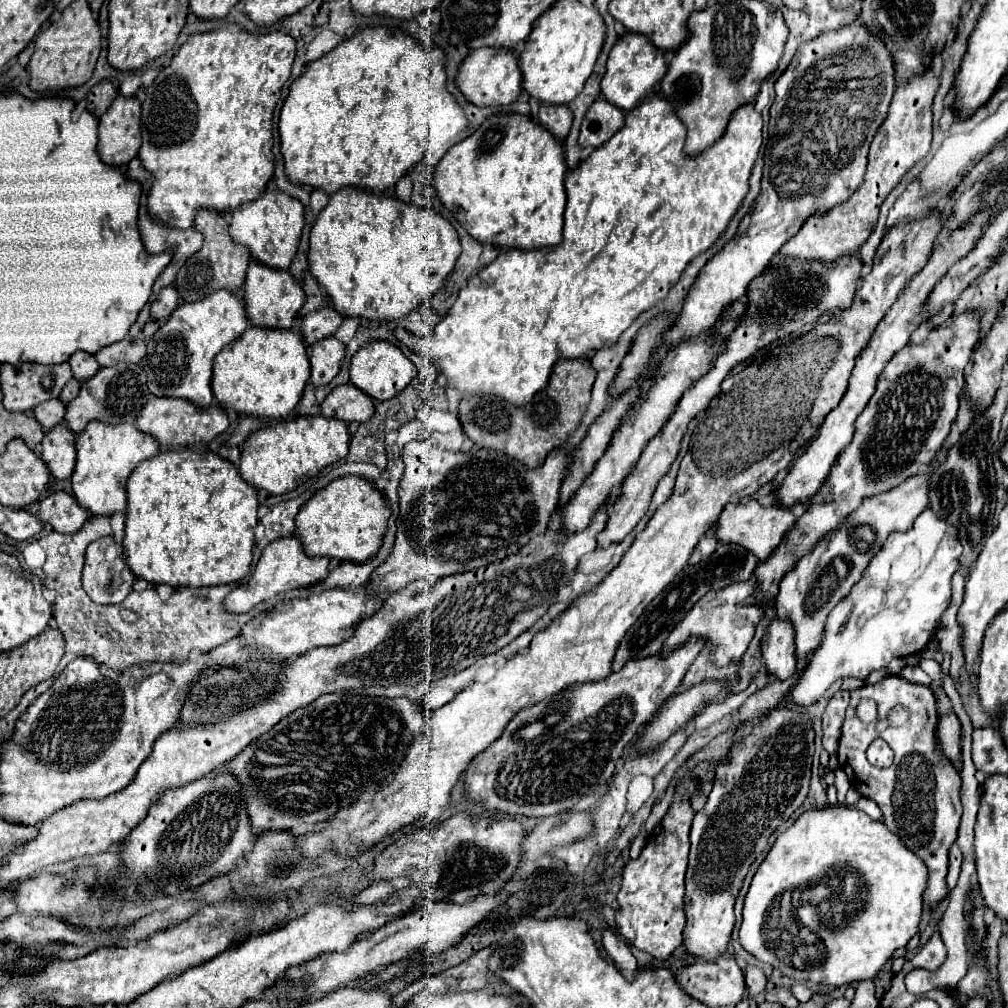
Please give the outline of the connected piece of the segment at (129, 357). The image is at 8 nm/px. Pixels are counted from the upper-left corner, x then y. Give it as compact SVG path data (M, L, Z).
M149 305L143 307L143 311L139 313L137 321L133 323L133 327L129 329L127 337L119 343L113 343L109 347L105 347L103 351L97 353L97 361L101 367L109 367L115 365L119 361L127 361L127 363L139 363L145 355L145 343L141 343L141 331L143 325L149 321Z

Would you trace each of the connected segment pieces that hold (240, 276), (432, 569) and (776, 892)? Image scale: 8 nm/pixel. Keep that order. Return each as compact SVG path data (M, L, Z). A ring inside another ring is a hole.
M201 209L195 217L193 227L199 233L203 233L205 241L203 241L203 247L185 261L185 265L181 267L181 271L177 273L177 279L173 283L177 293L179 293L181 303L199 301L199 299L203 299L203 297L207 297L207 295L211 295L213 291L219 291L219 289L229 289L231 293L239 293L241 287L243 287L243 281L245 281L247 265L251 263L249 251L245 251L245 247L233 243L231 235L227 231L229 225L227 225L225 217L215 213L215 211Z
M411 441L403 449L405 473L399 483L399 519L397 519L397 539L387 561L373 571L365 583L369 597L383 595L385 591L395 593L415 579L425 579L429 583L441 581L441 577L475 571L495 563L495 559L505 559L507 555L519 551L535 535L547 531L549 517L559 503L559 487L573 461L575 447L563 443L553 453L547 455L545 463L537 469L529 469L517 459L509 459L503 453L477 449L473 453L447 451L429 441Z
M831 805L825 809L805 811L787 831L783 831L765 861L759 865L753 875L751 887L745 897L743 907L743 925L741 925L741 945L753 953L759 961L773 965L783 975L805 981L805 983L823 983L823 985L849 985L855 981L873 979L887 959L899 949L905 947L917 933L923 915L923 891L927 887L927 867L925 863L909 851L897 835L893 835L883 821L871 819L867 813L855 807ZM851 865L851 877L855 879L855 893L851 893L849 909L827 909L829 897L825 901L801 901L803 889L829 879L831 871L847 869ZM785 895L787 905L787 933L781 929L781 897Z

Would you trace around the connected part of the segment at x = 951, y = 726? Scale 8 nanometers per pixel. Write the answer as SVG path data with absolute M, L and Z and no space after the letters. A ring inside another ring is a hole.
M955 711L941 715L937 723L937 743L951 761L961 761L961 723Z

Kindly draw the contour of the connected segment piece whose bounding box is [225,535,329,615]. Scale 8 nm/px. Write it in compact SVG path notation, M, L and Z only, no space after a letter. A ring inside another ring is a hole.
M291 535L291 537L281 537L273 543L269 543L263 549L263 555L253 571L253 575L249 577L247 585L235 587L227 599L225 599L225 609L229 613L247 613L251 611L257 603L261 603L263 599L275 597L279 593L287 593L293 589L301 589L301 587L311 587L319 581L323 581L329 575L329 559L327 557L309 557L301 545L301 541Z

